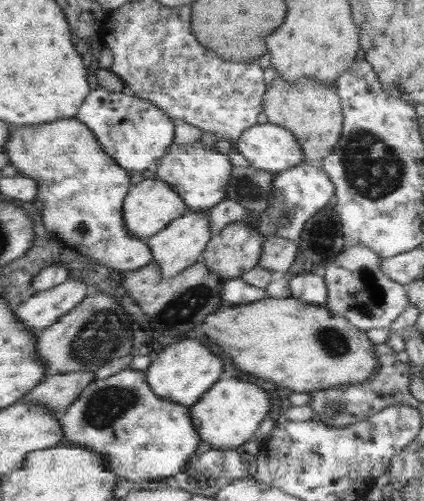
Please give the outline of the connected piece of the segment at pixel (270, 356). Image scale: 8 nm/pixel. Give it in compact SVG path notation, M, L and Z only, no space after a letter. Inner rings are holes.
M292 296L268 297L250 304L223 304L206 317L202 331L214 346L219 345L223 354L228 354L234 360L240 370L274 382L282 388L290 388L294 392L313 393L342 385L358 384L369 381L378 372L374 348L366 340L365 331L326 306L310 304Z

